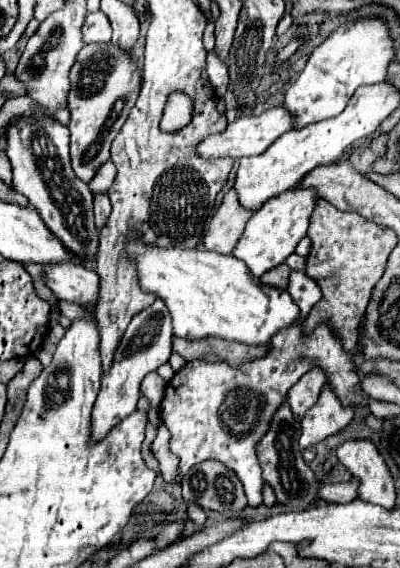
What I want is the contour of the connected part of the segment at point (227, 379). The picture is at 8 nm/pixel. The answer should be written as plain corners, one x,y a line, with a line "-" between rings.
292,272
290,274
290,284
288,284
288,294
292,296
296,306
300,308
300,318
290,328
282,328
282,330
276,332
276,336
272,336
272,340
268,344
268,352
262,358
248,360
248,362
244,362
236,368
230,366
226,360
216,360
216,362
192,360
166,384
166,396
162,400
162,424
168,426
168,430
172,432
170,450
176,456
180,456
180,476
178,476
178,480
194,464
200,464
204,460
218,460
238,476
238,480
244,486
248,504
252,508
258,508
262,504
262,490
264,490
262,468
260,468
258,458
256,458
256,444
270,430
270,424
274,420
276,410
282,406
290,386
294,386
300,380
300,376
304,376
312,366
320,366
329,377
336,396
340,396
340,402
344,406
350,406
350,408
364,406
364,398
362,398
362,390
360,390
360,370
354,364
352,354
344,352
342,340
334,332
334,328
324,322
324,324
318,324
310,334
306,334
302,330
302,322
310,314
312,306
322,300
320,286
314,280
310,280
306,274

